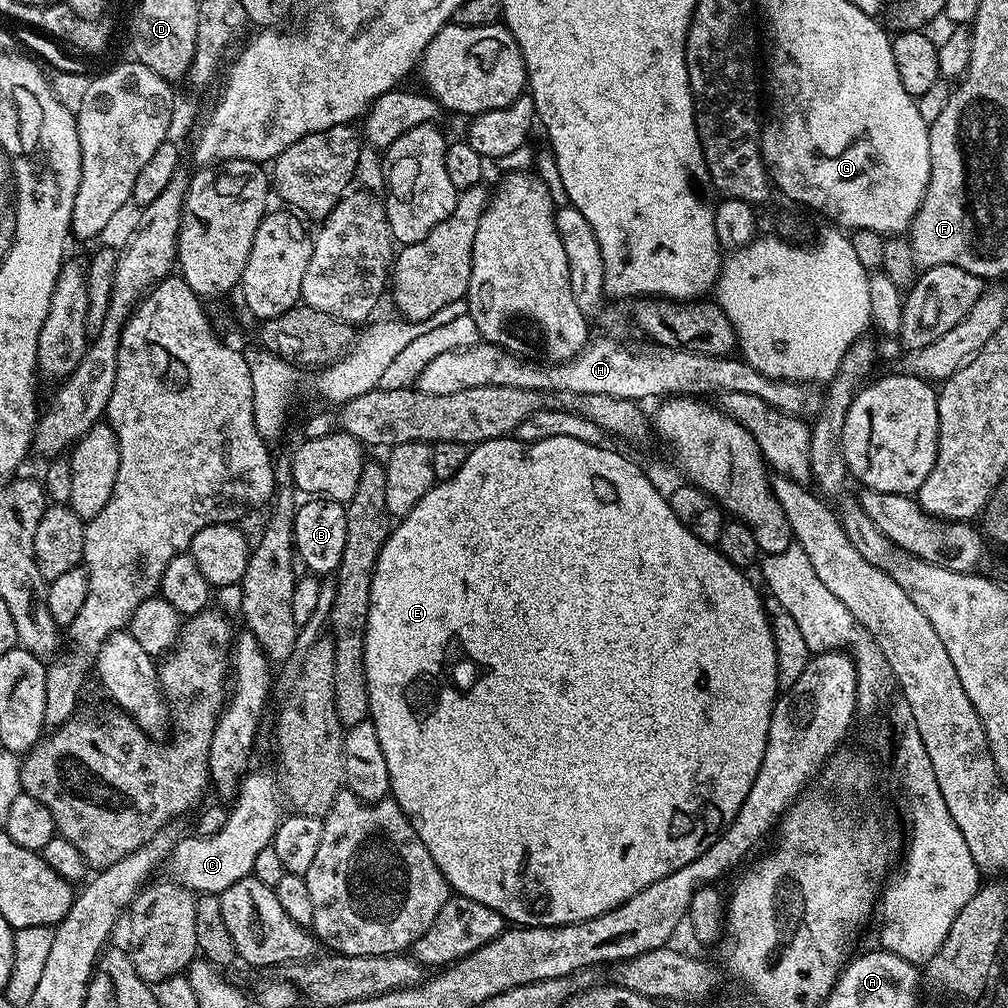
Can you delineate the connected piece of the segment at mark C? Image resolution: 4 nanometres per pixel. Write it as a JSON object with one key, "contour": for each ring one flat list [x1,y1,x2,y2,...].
{"contour":[[249,771,241,779,234,807,229,811,226,826,222,826,218,834,181,835,176,849,166,861,166,868,172,871,171,879,175,883,188,888,193,894,219,894,226,890,226,886,234,886,234,882,252,875,258,854,272,846,276,827,282,819,277,777,273,773,271,776,268,772]]}

